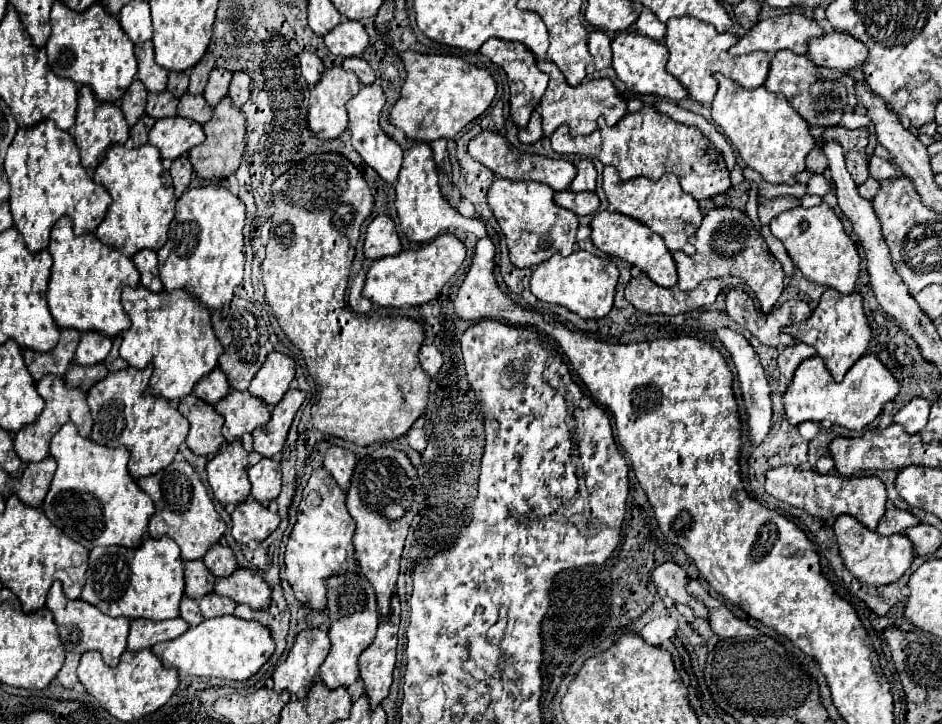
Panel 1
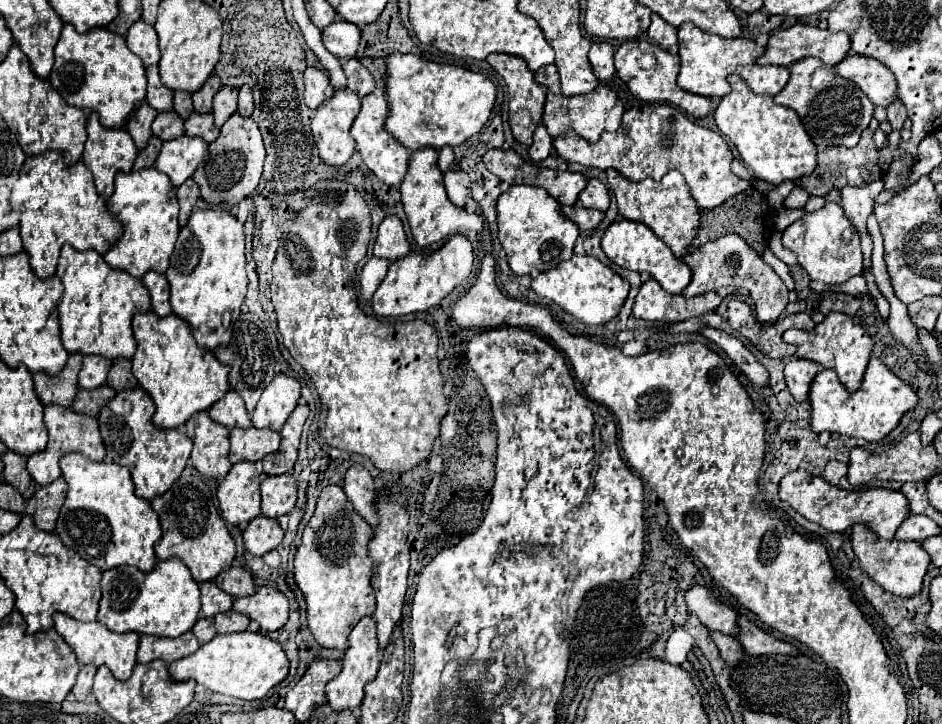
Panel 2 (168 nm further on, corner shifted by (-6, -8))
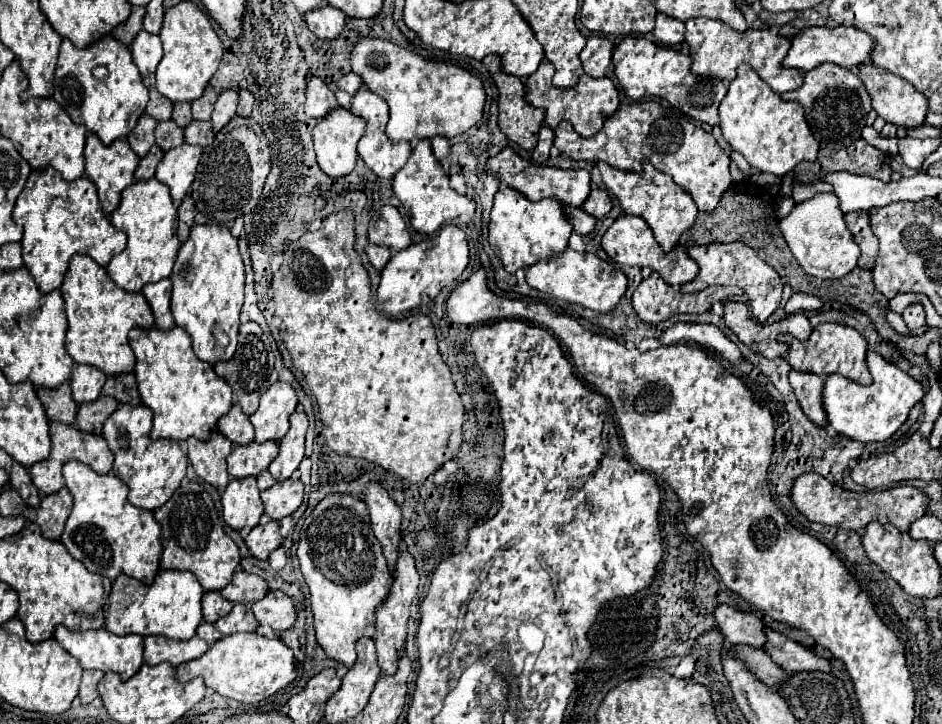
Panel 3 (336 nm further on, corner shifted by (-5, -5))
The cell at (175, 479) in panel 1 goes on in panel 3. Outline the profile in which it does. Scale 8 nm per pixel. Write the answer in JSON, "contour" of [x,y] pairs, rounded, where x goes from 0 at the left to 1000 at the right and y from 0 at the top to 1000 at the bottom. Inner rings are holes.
{"contour":[[[195,664],[189,681],[185,681],[185,686],[172,698],[172,703],[163,706],[163,714],[172,728],[174,764],[170,786],[202,789],[208,794],[217,816],[234,816],[246,802],[246,794],[255,780],[255,764],[244,739],[240,739],[225,686],[212,667]]]}

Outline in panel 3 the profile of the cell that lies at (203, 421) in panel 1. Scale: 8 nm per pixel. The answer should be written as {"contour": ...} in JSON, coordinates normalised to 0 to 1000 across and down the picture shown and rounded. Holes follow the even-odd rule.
{"contour":[[[227,595],[223,609],[200,606],[200,634],[212,662],[223,667],[225,673],[240,673],[244,659],[240,651],[240,631],[244,628],[246,615],[236,604],[236,598]]]}

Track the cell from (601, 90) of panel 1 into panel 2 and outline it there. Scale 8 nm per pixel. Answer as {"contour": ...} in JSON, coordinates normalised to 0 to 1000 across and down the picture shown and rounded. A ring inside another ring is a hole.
{"contour":[[[589,88],[581,91],[579,99],[576,99],[576,94],[570,97],[568,110],[572,116],[581,119],[581,141],[579,141],[579,155],[576,155],[576,171],[581,174],[581,182],[585,185],[585,191],[591,191],[591,188],[606,180],[606,182],[613,182],[617,191],[621,191],[625,196],[634,196],[636,185],[640,180],[653,182],[657,177],[663,146],[661,146],[659,135],[653,130],[653,124],[649,124],[646,119],[634,119],[625,130],[602,135],[602,133],[596,130],[596,116],[593,116],[593,102],[591,102]]]}

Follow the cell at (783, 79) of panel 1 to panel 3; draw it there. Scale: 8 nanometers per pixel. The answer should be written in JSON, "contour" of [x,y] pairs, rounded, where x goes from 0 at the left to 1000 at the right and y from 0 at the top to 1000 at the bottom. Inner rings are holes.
{"contour":[[[868,90],[868,95],[862,95],[854,104],[854,115],[849,123],[830,128],[830,137],[849,142],[856,153],[856,167],[862,178],[862,186],[868,192],[873,203],[883,206],[898,203],[913,192],[913,184],[919,175],[919,162],[926,151],[924,131],[913,106],[887,90]]]}

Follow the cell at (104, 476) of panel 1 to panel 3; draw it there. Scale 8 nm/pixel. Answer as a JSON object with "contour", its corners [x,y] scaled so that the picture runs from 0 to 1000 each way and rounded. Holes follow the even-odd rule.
{"contour":[[[74,637],[68,642],[68,662],[79,686],[79,700],[64,744],[72,764],[87,775],[98,791],[115,800],[123,800],[127,791],[134,791],[136,797],[159,808],[168,791],[172,769],[170,725],[166,722],[161,706],[138,698],[136,673],[125,659],[119,659],[119,653],[104,656],[93,642]]]}

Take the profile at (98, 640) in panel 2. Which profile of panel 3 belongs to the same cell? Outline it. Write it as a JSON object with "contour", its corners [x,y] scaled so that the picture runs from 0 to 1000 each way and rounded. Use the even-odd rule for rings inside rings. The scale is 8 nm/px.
{"contour":[[[62,863],[57,883],[66,891],[66,896],[70,896],[76,907],[83,910],[87,924],[106,924],[110,930],[121,927],[121,930],[127,932],[130,941],[136,941],[142,930],[146,930],[146,924],[153,916],[153,910],[151,910],[151,899],[153,899],[151,880],[121,880],[113,869],[79,874],[79,872]]]}

